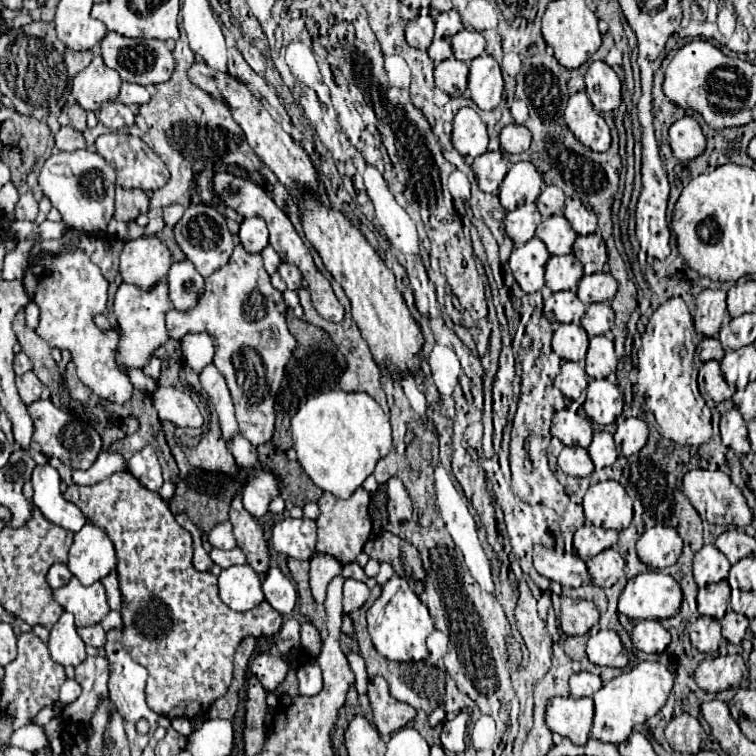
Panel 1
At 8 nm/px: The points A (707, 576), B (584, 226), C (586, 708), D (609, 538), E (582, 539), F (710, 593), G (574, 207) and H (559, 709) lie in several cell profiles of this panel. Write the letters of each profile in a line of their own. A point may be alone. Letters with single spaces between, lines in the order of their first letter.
A
B G
C H
D E
F

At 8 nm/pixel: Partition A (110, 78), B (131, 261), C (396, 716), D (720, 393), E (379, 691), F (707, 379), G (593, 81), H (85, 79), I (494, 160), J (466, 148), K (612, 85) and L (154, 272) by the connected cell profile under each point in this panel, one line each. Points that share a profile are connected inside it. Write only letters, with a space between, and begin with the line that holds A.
A H
B L
C E
D F
G K
I
J

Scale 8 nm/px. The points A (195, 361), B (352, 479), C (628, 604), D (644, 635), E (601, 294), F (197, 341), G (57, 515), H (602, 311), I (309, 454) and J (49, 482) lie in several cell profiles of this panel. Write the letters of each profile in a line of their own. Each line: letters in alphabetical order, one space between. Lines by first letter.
A F
B I
C
D
E
G J
H

